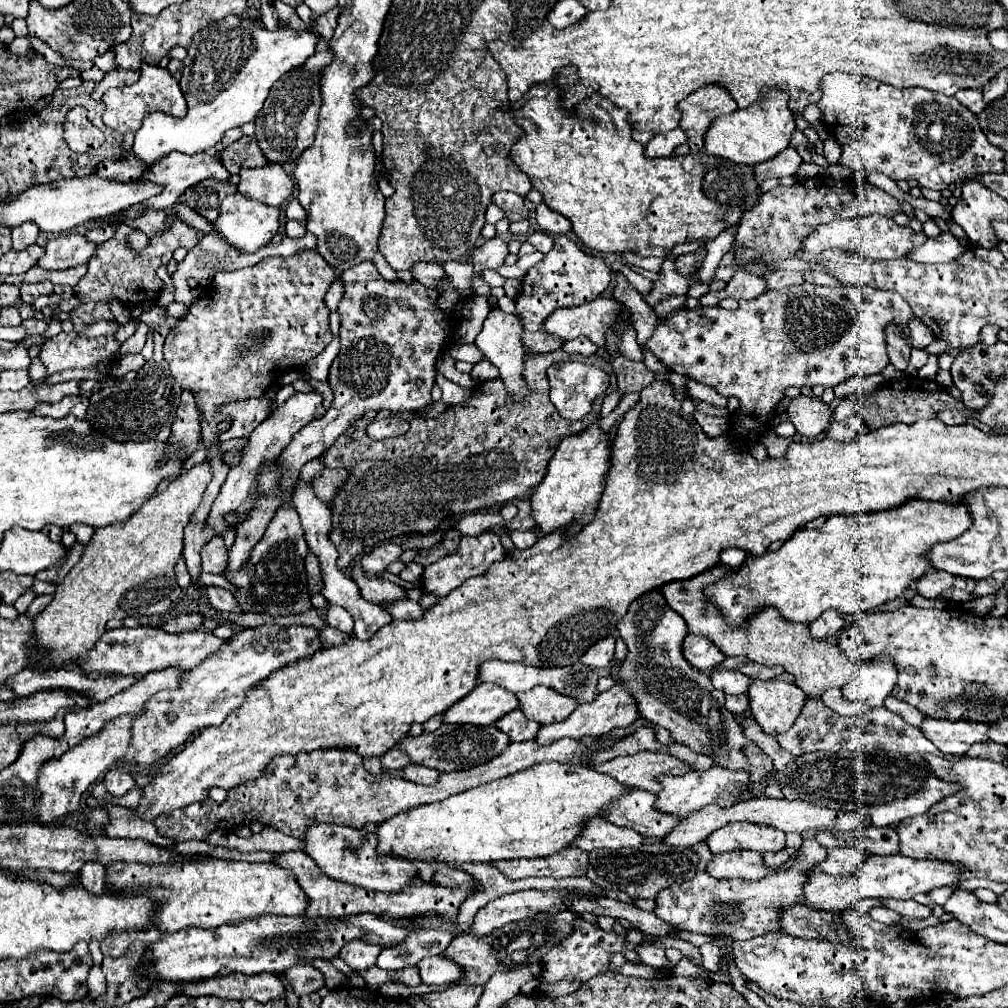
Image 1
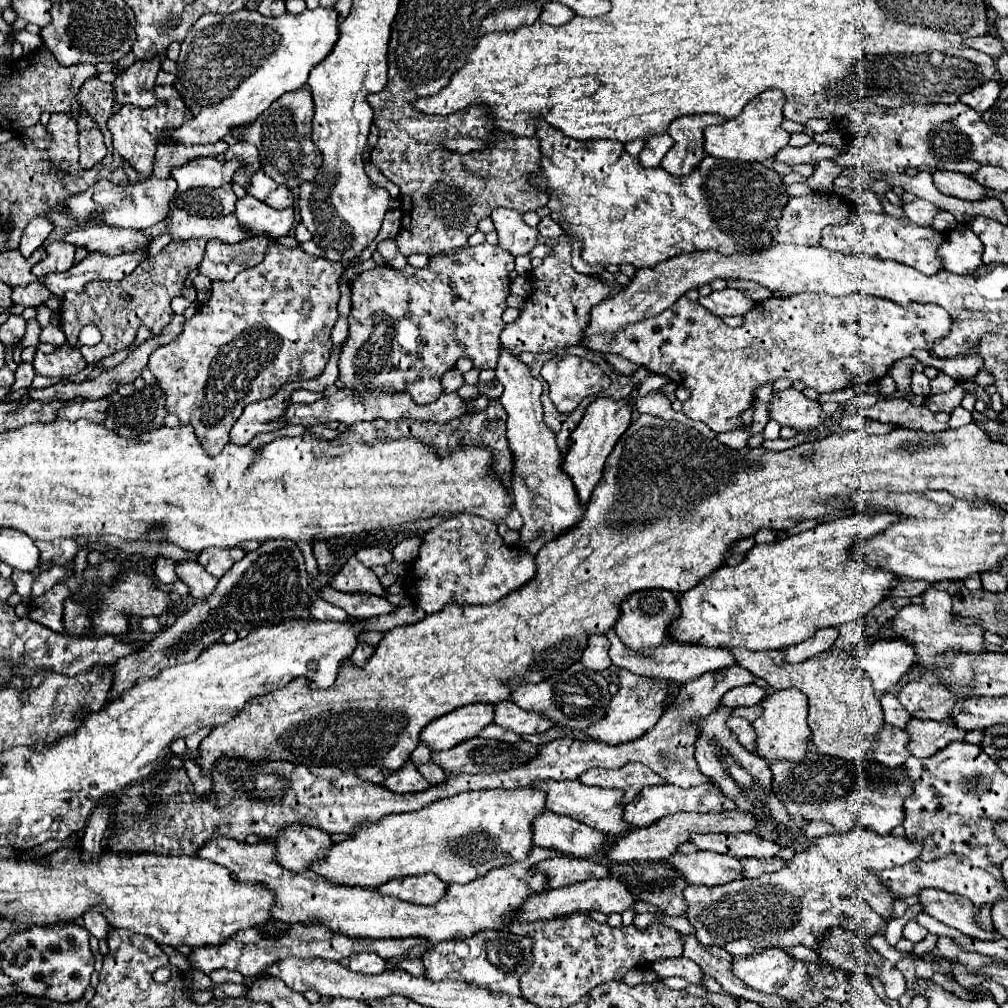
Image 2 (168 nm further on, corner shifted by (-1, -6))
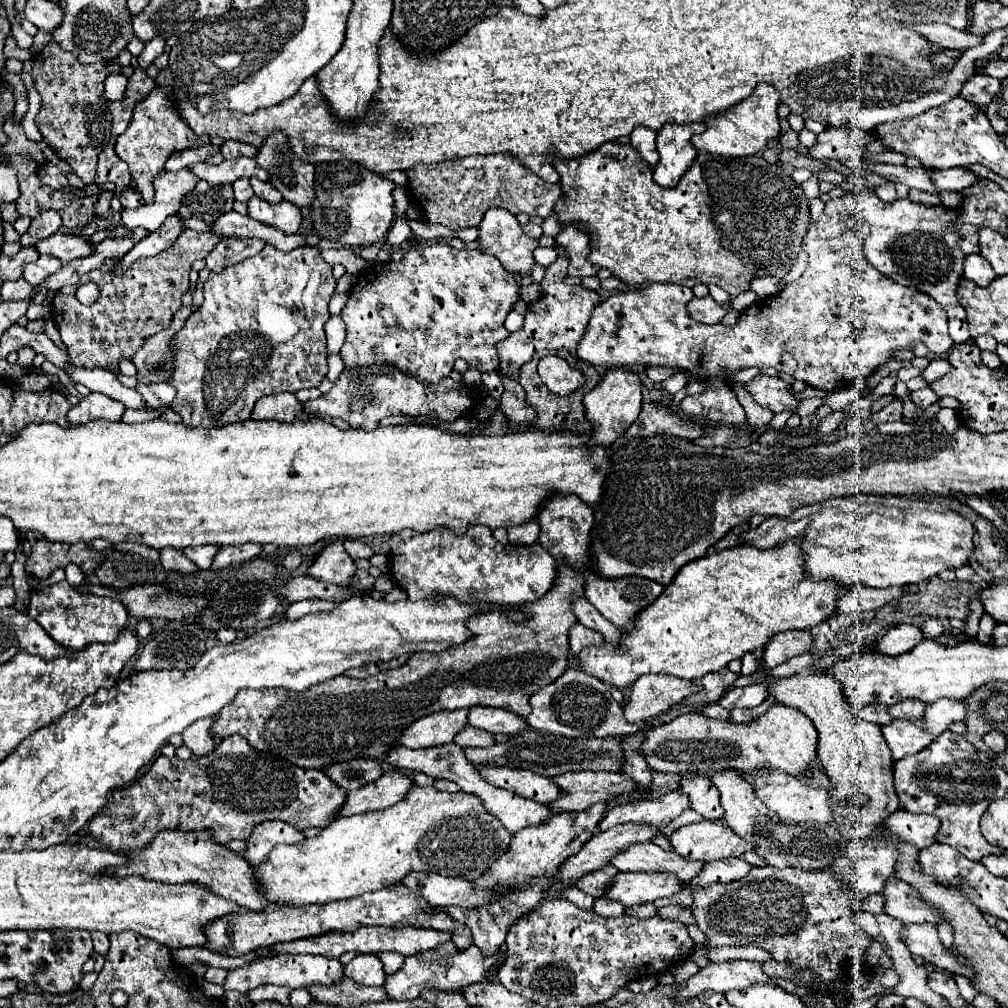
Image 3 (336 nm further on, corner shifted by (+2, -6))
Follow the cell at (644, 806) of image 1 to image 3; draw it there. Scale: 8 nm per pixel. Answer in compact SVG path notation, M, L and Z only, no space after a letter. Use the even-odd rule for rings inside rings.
M479 763L475 765L475 769L487 783L543 805L549 805L563 795L563 791L557 785L553 785L549 777L537 777L535 773L529 773L525 769L507 765L489 765L489 763Z

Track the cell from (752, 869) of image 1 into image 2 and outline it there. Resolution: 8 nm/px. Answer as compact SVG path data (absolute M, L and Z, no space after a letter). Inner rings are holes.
M696 851L692 855L674 853L668 859L670 865L676 865L684 873L686 881L692 885L726 885L738 879L744 879L744 867L738 857L720 855L710 851Z

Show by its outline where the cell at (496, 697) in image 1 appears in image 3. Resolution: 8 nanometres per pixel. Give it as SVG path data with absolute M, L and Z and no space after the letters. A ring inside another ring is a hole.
M445 711L445 713L433 713L429 717L421 717L419 721L413 721L413 725L405 727L401 733L399 743L403 747L429 747L429 745L445 745L453 741L453 737L465 729L467 711Z

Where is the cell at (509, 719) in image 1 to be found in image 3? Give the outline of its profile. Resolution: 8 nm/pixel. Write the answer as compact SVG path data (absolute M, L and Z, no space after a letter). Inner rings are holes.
M465 727L463 731L459 731L453 741L461 749L465 749L465 747L489 747L495 743L491 733L485 733L481 729L473 729L473 727Z

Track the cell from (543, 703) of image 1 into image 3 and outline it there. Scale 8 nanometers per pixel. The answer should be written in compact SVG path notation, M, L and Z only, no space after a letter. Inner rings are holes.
M473 705L467 715L467 723L475 729L483 729L489 733L521 733L527 729L527 723L521 721L521 717L513 717L513 713L501 713L501 709L489 709L489 707L479 707Z

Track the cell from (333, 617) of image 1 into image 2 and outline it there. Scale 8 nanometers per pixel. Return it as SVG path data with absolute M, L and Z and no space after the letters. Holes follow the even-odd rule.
M316 599L312 605L310 605L310 613L314 619L318 621L346 621L348 615L344 609L336 607L336 605L330 605L328 601L324 599Z

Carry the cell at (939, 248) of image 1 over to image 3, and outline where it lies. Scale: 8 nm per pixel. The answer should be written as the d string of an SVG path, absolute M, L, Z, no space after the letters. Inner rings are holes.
M971 255L965 257L965 277L975 281L979 287L985 287L995 279L995 273L989 261L985 261L981 255Z

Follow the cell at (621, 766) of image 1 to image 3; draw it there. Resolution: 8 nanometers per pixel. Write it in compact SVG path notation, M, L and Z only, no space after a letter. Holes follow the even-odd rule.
M577 771L553 777L565 795L549 805L551 813L583 811L597 801L613 801L613 797L631 797L637 791L635 781L627 773Z

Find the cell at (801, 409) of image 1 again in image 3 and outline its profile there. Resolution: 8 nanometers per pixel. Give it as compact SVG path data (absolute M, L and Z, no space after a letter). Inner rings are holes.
M757 375L753 381L745 385L751 393L751 397L761 405L771 409L773 413L785 411L785 409L797 409L799 401L789 393L789 387L779 377L769 375Z

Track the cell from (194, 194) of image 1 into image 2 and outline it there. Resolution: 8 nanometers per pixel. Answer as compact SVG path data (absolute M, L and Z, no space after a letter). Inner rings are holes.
M222 185L218 189L196 187L182 193L176 199L174 207L180 207L198 217L222 217L222 215L234 213L236 199L238 197L234 195L230 185Z

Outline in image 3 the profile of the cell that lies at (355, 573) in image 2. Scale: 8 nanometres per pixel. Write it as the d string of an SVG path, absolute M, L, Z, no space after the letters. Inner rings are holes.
M333 541L327 547L323 547L321 553L315 557L313 565L309 567L309 575L319 581L327 581L335 585L349 585L355 575L355 563L345 553L343 543Z

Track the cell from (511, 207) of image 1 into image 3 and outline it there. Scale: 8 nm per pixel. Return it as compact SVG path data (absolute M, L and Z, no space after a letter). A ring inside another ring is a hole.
M487 209L487 213L483 215L481 223L479 223L479 235L477 235L477 251L481 253L489 253L493 257L497 257L501 261L501 265L513 273L513 275L529 275L533 265L535 265L535 259L533 259L533 251L539 247L539 241L537 239L531 239L523 233L519 221L515 219L513 213L509 213L507 209Z

